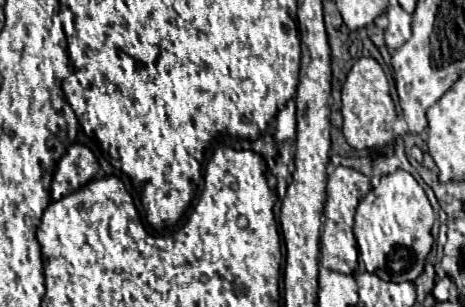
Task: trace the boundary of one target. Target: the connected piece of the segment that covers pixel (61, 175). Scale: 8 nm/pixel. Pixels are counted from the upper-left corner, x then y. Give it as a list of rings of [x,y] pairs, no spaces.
[[[72,145],[64,157],[60,159],[54,179],[52,179],[52,199],[58,201],[64,197],[64,193],[74,193],[80,189],[80,185],[86,185],[92,181],[98,173],[100,165],[94,157],[94,153],[84,145]]]

